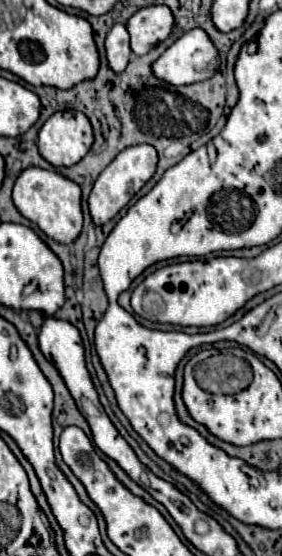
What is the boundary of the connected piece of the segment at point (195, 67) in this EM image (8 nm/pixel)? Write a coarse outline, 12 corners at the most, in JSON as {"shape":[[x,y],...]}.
{"shape":[[203,29],[183,33],[151,65],[159,81],[189,85],[219,67]]}

